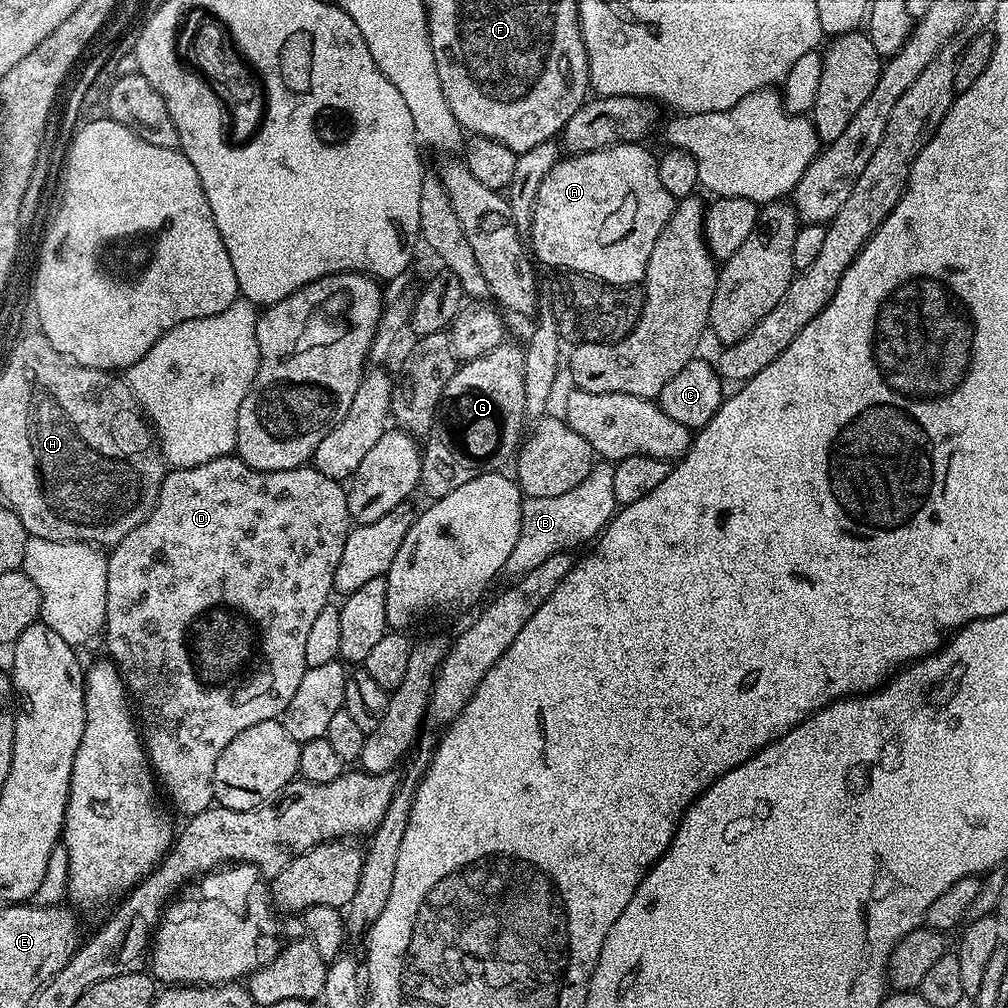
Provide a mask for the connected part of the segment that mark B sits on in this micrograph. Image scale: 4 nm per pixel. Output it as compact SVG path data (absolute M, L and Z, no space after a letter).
M602 460L593 465L586 479L565 494L545 498L525 497L521 501L522 522L519 524L517 545L507 558L505 573L519 578L542 564L548 556L574 548L576 544L593 541L618 508L614 498L613 470L611 463Z

